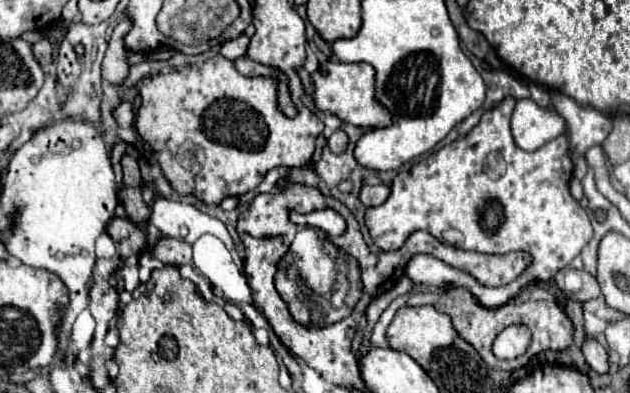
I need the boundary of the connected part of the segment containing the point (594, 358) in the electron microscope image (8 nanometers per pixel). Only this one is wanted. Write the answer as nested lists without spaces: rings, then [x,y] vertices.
[[[586,334],[584,342],[582,342],[582,354],[584,354],[584,360],[586,364],[594,370],[594,372],[608,372],[608,354],[606,350],[600,346],[600,342],[592,336]]]

